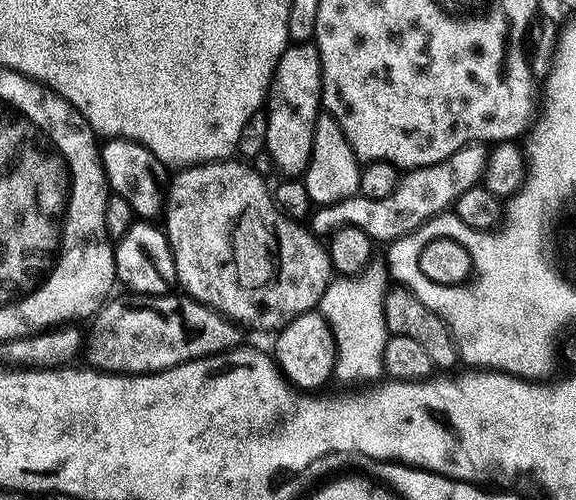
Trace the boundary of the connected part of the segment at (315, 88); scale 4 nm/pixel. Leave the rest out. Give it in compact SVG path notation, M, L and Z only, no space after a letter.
M315 41L292 42L282 52L266 100L266 154L284 176L303 175L314 144L314 124L322 110L322 68Z

